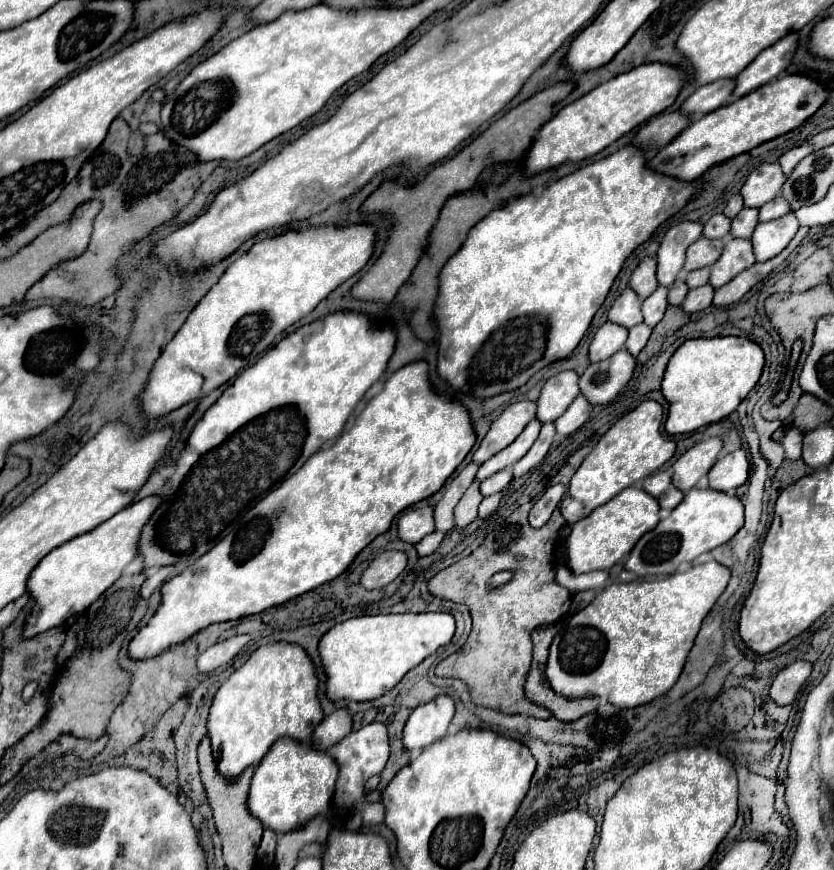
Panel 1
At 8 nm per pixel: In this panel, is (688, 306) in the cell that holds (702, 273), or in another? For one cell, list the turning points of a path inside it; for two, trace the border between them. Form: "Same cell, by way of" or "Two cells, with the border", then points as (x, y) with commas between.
Two cells, with the border (690, 289), (698, 288), (699, 286), (704, 286), (708, 283)

